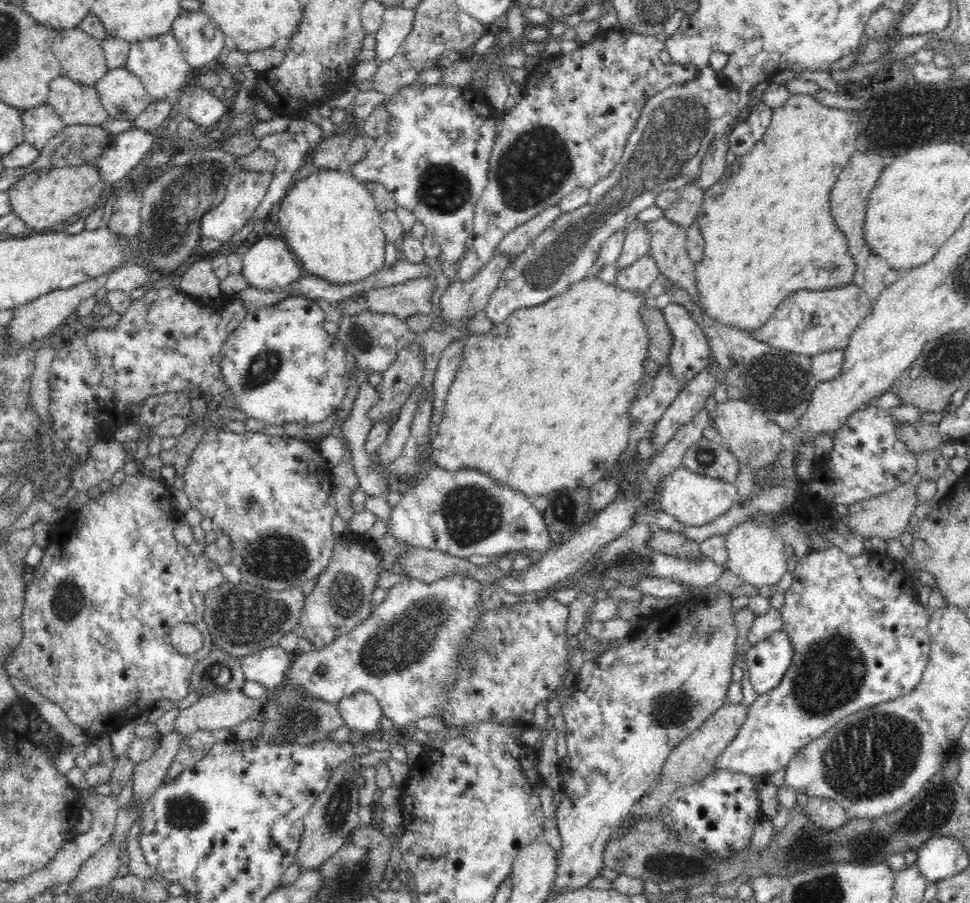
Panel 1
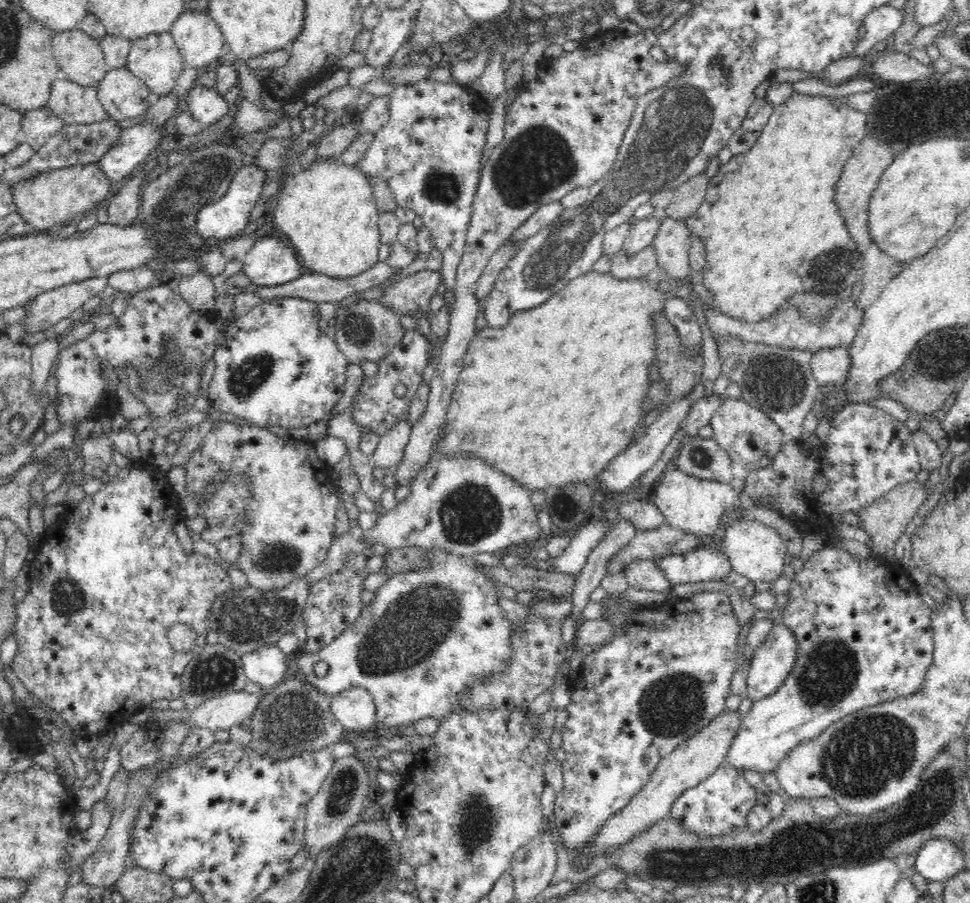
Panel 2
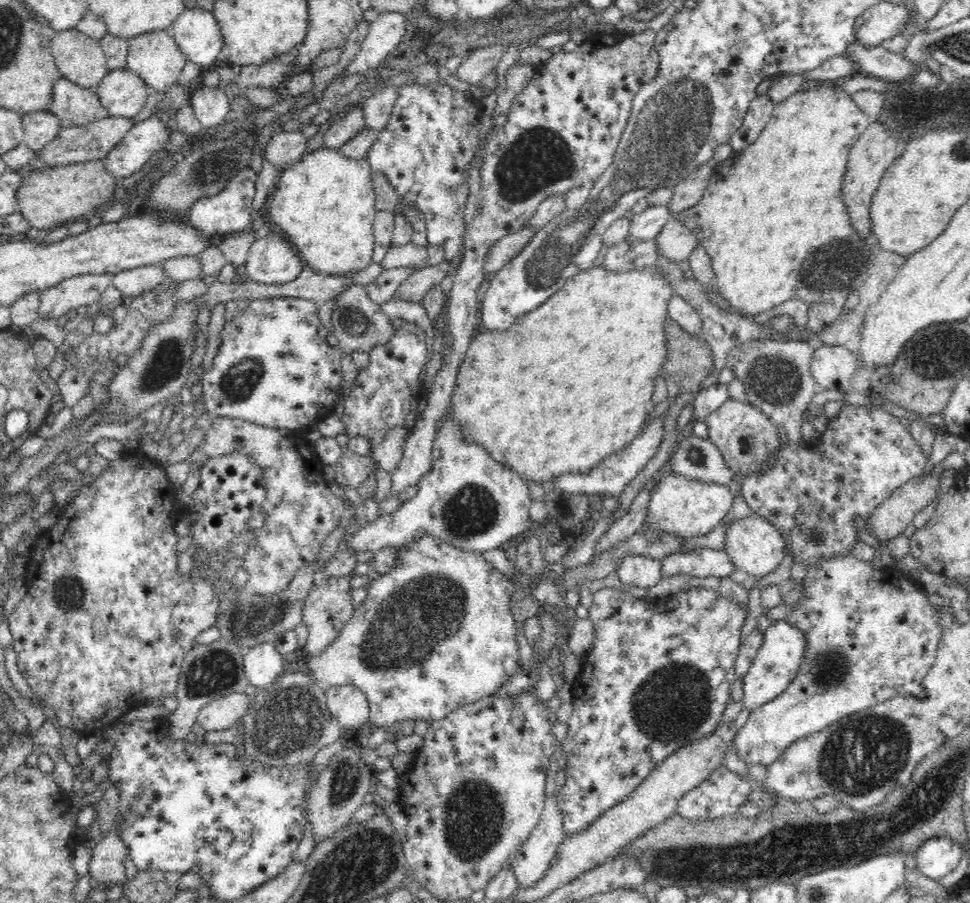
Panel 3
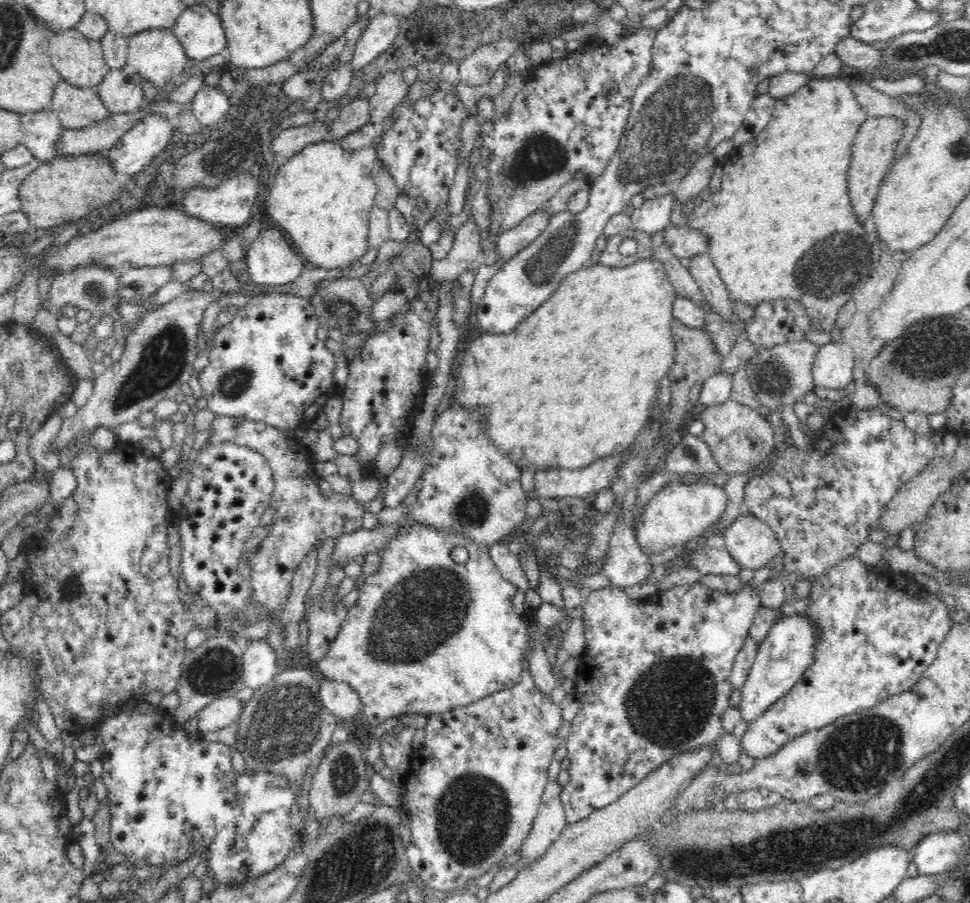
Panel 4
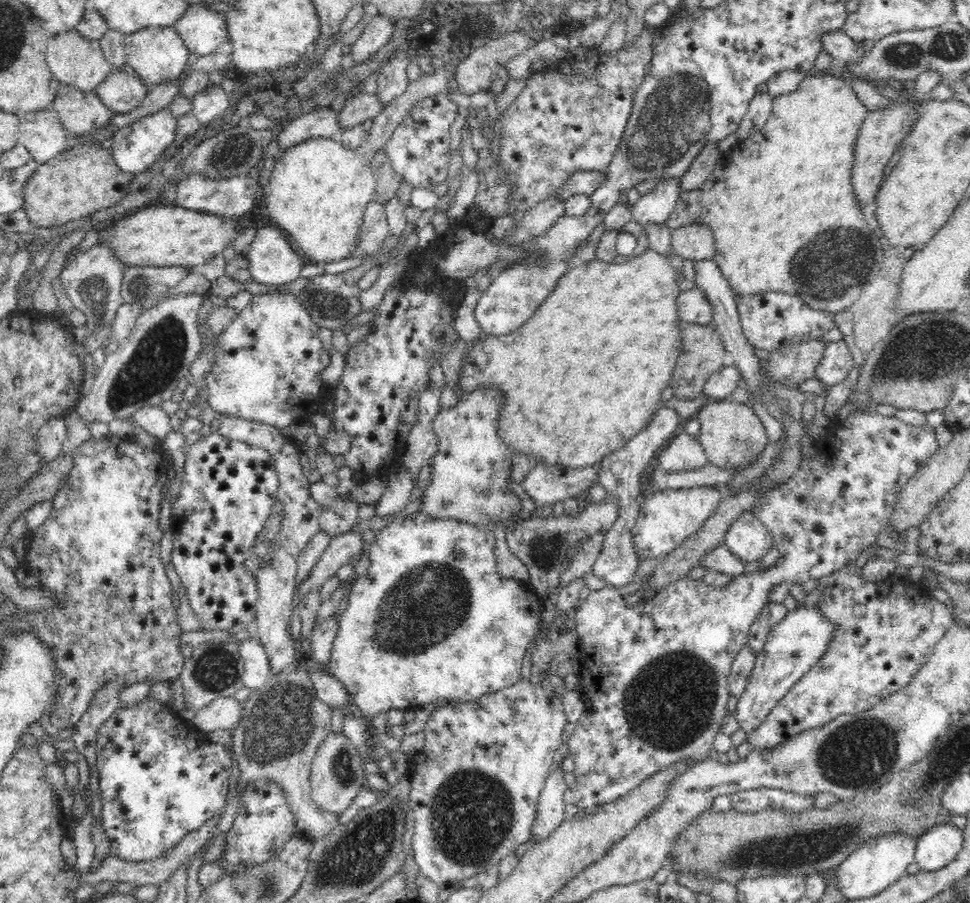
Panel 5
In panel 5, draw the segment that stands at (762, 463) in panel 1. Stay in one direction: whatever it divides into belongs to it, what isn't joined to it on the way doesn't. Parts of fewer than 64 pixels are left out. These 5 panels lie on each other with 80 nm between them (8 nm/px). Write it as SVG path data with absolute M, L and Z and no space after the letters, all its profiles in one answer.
M728 399L707 402L694 417L700 423L697 441L705 450L707 460L717 467L740 467L752 466L762 454L769 440L759 416L755 410L741 402Z

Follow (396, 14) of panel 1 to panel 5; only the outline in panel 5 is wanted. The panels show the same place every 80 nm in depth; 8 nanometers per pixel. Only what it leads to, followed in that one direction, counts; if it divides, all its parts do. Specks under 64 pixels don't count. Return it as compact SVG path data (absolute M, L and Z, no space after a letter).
M380 14L370 20L370 24L366 26L351 48L351 55L356 64L363 64L364 61L376 55L382 46L388 44L394 30L392 27L394 23L394 19L390 17L384 19Z

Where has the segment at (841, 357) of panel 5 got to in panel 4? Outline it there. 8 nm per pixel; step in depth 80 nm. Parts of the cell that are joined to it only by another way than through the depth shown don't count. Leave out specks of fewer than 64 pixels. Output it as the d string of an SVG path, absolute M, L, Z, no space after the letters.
M843 341L818 348L812 368L815 384L822 388L844 388L852 379L857 356Z

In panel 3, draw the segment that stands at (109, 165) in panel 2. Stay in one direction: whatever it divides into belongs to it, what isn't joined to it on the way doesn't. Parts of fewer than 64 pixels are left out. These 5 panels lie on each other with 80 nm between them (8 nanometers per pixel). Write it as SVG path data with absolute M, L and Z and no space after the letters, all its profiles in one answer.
M152 115L135 124L103 159L114 178L128 178L138 172L169 140L166 120Z

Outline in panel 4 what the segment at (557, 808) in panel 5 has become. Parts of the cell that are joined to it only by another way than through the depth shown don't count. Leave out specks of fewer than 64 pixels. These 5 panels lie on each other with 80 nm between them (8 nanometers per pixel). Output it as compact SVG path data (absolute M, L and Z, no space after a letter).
M550 780L544 789L538 816L532 825L528 838L520 848L521 860L517 869L527 867L537 861L553 844L562 829L567 825L564 805L560 794L563 786L560 781Z

